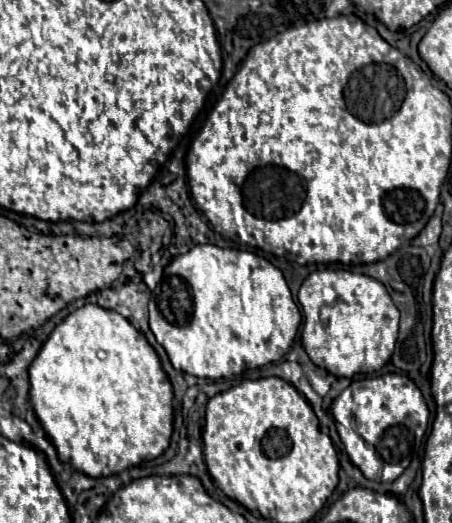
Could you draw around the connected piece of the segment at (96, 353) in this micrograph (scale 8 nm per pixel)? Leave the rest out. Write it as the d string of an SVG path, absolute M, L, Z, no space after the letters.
M91 303L75 309L51 331L29 367L29 377L29 401L35 415L55 445L59 459L73 469L89 477L107 477L141 461L155 459L169 447L173 431L173 387L155 349L123 315Z

